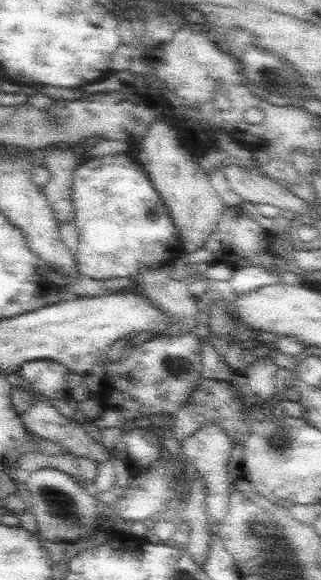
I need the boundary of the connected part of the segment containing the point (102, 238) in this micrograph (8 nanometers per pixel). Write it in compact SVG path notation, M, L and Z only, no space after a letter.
M132 151L77 165L72 178L74 223L79 229L78 271L91 279L135 279L145 268L172 265L185 251L169 210Z

